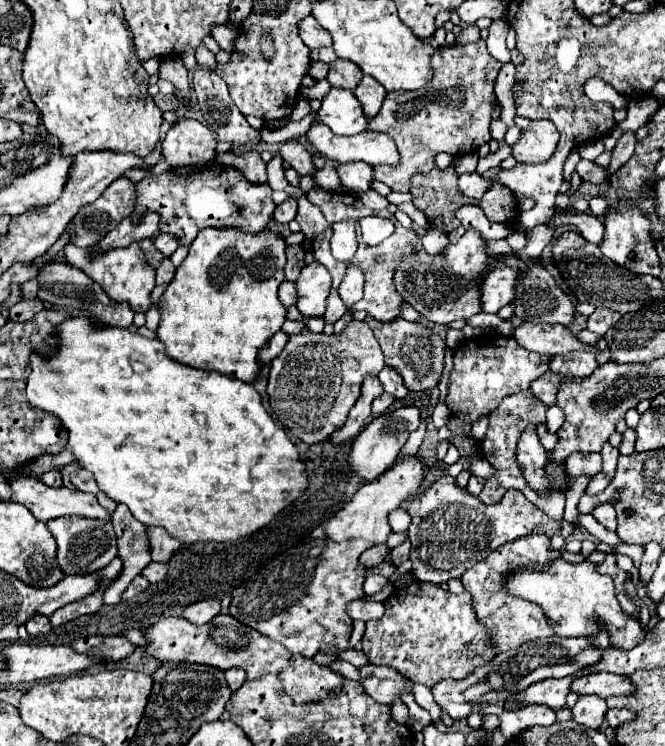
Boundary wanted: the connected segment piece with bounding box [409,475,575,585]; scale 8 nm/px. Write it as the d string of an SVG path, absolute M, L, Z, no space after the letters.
M451 475L441 477L431 489L415 497L409 505L409 515L413 519L409 527L409 539L413 543L409 559L413 563L413 573L419 581L437 585L451 577L461 577L471 565L485 559L493 549L507 541L531 533L543 533L547 537L561 535L567 539L575 529L565 519L553 521L541 509L535 509L535 505L517 489L509 489L499 503L485 505L479 497L471 495L467 487L459 487Z

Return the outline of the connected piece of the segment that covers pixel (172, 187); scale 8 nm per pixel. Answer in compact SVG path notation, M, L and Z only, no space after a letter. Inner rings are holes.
M191 165L185 169L171 169L159 177L145 177L137 183L137 209L133 219L137 221L145 211L157 211L161 215L159 229L179 237L183 245L191 245L203 227L239 227L247 233L265 229L271 221L275 203L271 199L273 189L269 183L251 183L235 167L223 165Z

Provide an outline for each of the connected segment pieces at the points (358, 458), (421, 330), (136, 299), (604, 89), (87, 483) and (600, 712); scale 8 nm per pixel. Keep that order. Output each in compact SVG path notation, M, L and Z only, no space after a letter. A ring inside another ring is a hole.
M411 405L411 407L401 407L401 409L393 411L393 413L385 413L385 415L377 417L377 419L373 419L359 433L359 437L351 445L351 451L349 451L349 457L347 457L351 471L357 477L361 477L363 481L373 481L385 469L389 469L395 463L401 447L405 445L405 441L409 437L409 433L413 433L419 427L419 413L421 413L419 407Z
M373 317L365 319L367 325L373 329L383 355L385 355L385 365L393 367L401 373L403 383L409 391L431 391L433 387L437 387L441 371L443 371L443 353L445 353L445 341L435 335L435 343L433 343L433 331L423 327L421 323L409 323L401 317L397 317L391 323L381 323Z
M137 241L129 247L119 247L119 249L109 249L109 251L99 249L99 245L79 249L73 243L67 243L65 245L65 261L69 265L85 271L93 281L97 281L107 291L107 295L113 301L119 301L119 303L127 301L133 311L147 311L151 307L149 295L155 287L155 269L145 261Z
M589 77L583 85L585 95L591 101L607 101L611 103L615 109L627 109L627 99L623 95L619 95L613 85L609 85L607 81L599 79L599 77Z
M79 469L79 471L71 473L71 483L73 483L79 491L87 491L87 493L93 493L93 495L99 493L99 487L97 487L93 475L91 475L89 471L85 471L85 469Z
M583 695L579 697L579 701L575 703L575 707L571 709L573 719L589 729L599 729L603 725L605 713L607 713L607 703L601 701L601 697L593 697L593 695Z

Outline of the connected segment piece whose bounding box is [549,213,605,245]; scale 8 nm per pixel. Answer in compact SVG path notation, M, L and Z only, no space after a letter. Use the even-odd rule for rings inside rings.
M555 213L555 217L549 223L553 227L575 225L577 231L581 231L581 235L587 237L591 243L599 245L603 241L603 231L605 231L603 221L593 213Z

